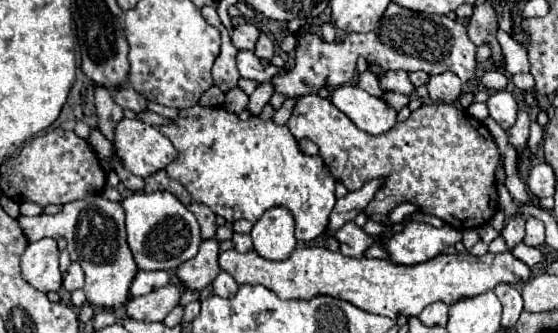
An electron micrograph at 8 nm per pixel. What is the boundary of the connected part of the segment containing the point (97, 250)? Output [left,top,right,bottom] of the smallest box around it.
[18,194,138,308]

